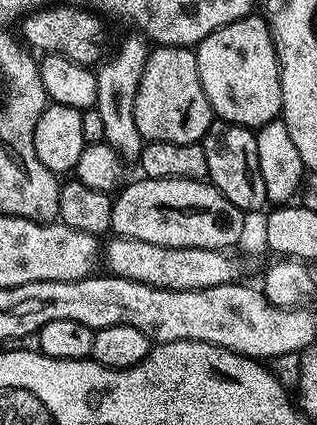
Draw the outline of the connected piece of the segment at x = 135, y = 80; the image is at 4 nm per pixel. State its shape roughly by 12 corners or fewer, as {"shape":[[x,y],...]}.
{"shape":[[125,39],[95,76],[105,141],[127,160],[145,145],[133,116],[148,43]]}

